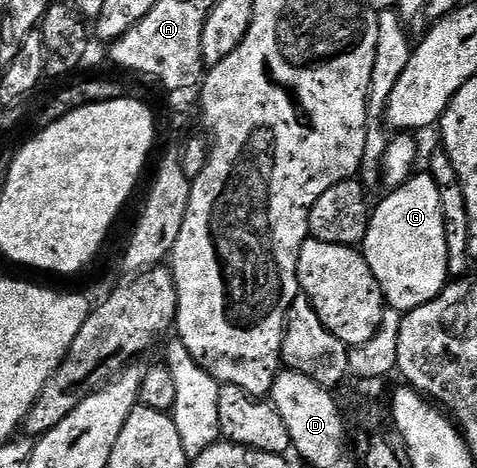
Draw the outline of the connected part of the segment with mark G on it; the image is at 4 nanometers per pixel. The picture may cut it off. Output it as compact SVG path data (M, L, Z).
M420 172L414 173L402 186L390 189L388 193L389 195L387 195L378 206L376 203L376 205L372 207L369 216L369 227L365 233L365 241L363 243L363 253L367 264L371 268L371 272L375 272L375 280L379 280L379 288L385 297L386 307L398 312L408 312L419 308L423 304L427 304L431 300L435 300L435 296L439 296L450 281L449 269L447 268L447 232L443 232L443 208L439 204L439 188L428 172L421 172L421 174Z

